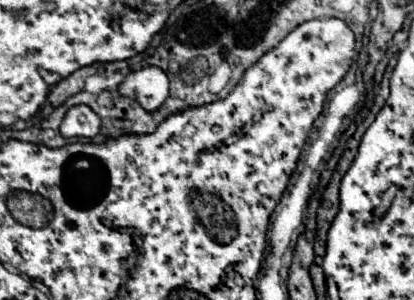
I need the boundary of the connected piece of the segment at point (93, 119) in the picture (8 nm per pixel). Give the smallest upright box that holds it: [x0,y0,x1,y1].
[60,106,102,138]

